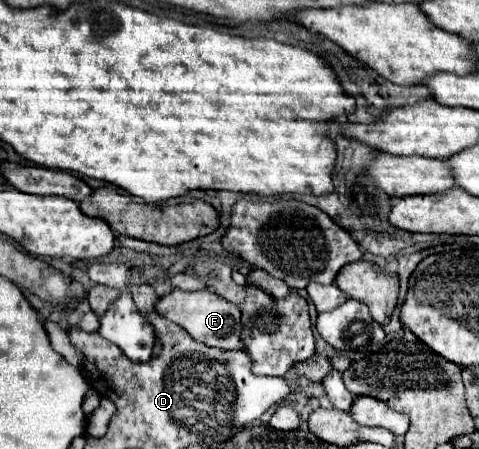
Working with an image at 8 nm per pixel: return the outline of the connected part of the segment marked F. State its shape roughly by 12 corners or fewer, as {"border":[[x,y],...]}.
{"border":[[172,289],[156,311],[190,337],[242,349],[240,309],[208,289]]}

